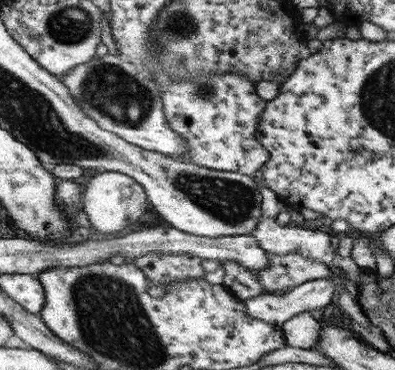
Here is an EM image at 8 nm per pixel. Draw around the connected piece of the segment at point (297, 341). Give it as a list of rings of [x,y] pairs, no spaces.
[[[308,311],[301,312],[279,326],[287,344],[302,349],[314,348],[321,330],[318,316]]]

